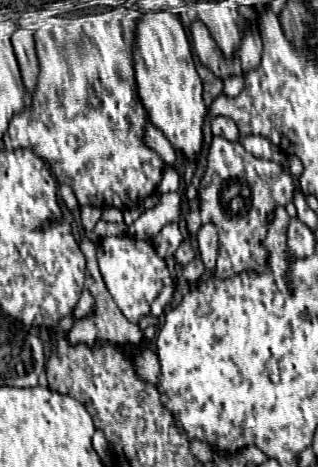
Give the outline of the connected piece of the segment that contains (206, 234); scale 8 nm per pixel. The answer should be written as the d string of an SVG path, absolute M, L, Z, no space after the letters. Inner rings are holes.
M212 223L202 225L196 239L198 239L200 257L206 265L206 269L214 271L214 263L216 263L216 257L218 257L218 231L216 231L216 227Z

